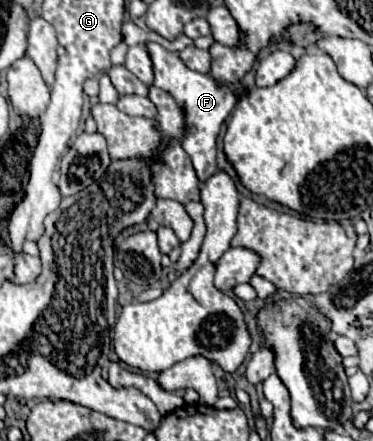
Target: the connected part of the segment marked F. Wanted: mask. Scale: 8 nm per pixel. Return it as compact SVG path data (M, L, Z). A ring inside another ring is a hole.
M146 42L146 50L152 58L152 70L156 70L154 86L170 92L186 112L186 140L182 140L182 148L192 158L198 180L206 182L210 176L214 176L218 172L218 168L216 168L216 136L220 132L222 122L234 108L236 96L234 96L234 92L230 92L230 88L218 84L208 74L200 74L200 72L186 68L186 64L182 64L182 60L176 54L168 52L160 44Z

